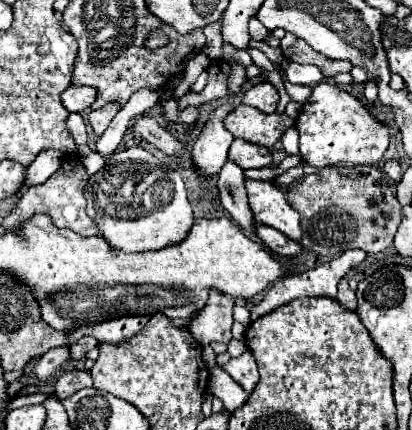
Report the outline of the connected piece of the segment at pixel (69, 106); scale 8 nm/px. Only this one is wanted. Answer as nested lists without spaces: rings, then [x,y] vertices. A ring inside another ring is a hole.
[[[70,86],[62,92],[60,100],[68,112],[82,112],[92,106],[94,96],[96,96],[96,90],[88,86]]]

